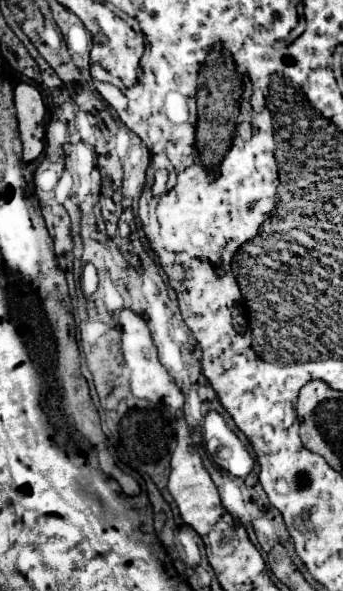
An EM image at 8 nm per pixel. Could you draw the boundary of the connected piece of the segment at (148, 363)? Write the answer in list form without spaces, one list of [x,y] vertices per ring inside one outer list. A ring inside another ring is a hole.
[[[123,309],[119,315],[119,321],[121,321],[121,329],[123,329],[121,349],[123,349],[125,365],[131,371],[131,393],[141,399],[155,399],[157,403],[167,403],[167,407],[175,409],[175,419],[183,419],[183,393],[175,385],[175,381],[167,373],[167,369],[159,363],[157,349],[151,341],[149,327],[147,327],[145,319],[131,309]]]

